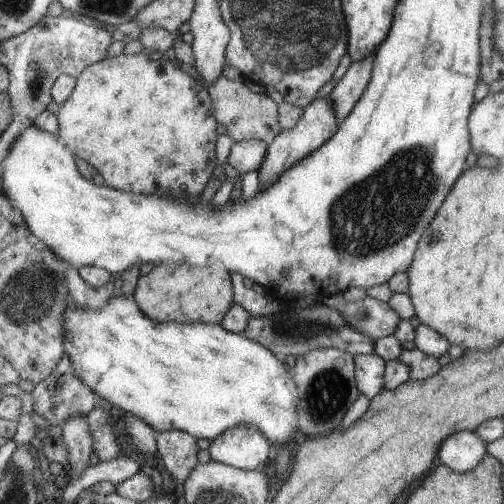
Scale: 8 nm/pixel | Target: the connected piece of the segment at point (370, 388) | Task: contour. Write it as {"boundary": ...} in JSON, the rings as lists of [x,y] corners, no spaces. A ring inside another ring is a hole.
{"boundary":[[[355,355],[354,378],[357,390],[371,398],[383,388],[383,374],[386,362],[377,355]]]}

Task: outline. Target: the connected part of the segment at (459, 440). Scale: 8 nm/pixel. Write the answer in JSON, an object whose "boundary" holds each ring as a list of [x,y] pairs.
{"boundary":[[[455,432],[449,440],[445,440],[445,444],[441,444],[437,460],[453,472],[462,473],[475,468],[485,455],[485,442],[475,432]]]}

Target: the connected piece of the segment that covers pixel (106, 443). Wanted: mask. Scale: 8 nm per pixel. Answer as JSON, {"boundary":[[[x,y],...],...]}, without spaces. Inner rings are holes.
{"boundary":[[[101,406],[94,408],[88,416],[88,423],[95,443],[94,450],[100,461],[116,459],[121,452],[121,446],[117,442],[117,434],[113,430],[109,416],[109,412],[103,410]]]}

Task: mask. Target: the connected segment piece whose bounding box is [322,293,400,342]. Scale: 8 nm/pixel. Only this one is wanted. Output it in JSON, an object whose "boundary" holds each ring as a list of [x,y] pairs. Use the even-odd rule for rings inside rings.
{"boundary":[[[340,293],[322,299],[323,304],[343,314],[345,324],[375,342],[379,337],[391,335],[400,321],[396,312],[383,301],[364,297],[356,301],[341,299]]]}

